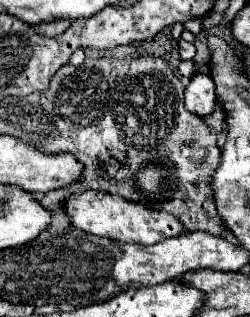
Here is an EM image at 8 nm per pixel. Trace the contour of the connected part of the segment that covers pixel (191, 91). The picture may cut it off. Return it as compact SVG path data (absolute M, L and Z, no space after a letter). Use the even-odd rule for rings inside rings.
M195 74L185 88L185 108L197 116L207 116L217 106L215 82L209 74Z

